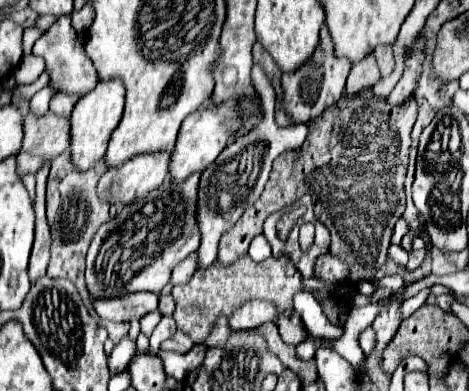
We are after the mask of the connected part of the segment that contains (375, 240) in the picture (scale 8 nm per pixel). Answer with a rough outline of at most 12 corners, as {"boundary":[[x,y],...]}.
{"boundary":[[370,90],[282,152],[222,236],[246,256],[264,220],[310,194],[350,282],[386,262],[404,212],[418,106]]}

